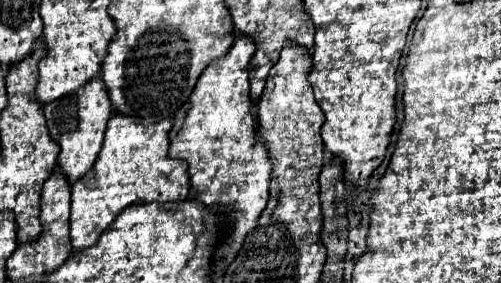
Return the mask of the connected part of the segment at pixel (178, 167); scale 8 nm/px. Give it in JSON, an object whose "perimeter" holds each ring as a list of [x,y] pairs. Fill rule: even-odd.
{"perimeter":[[[119,113],[111,115],[105,143],[95,165],[71,187],[71,245],[75,253],[93,247],[99,235],[129,205],[139,201],[179,203],[189,197],[187,161],[169,159],[167,155],[169,129],[169,119],[139,119]]]}

